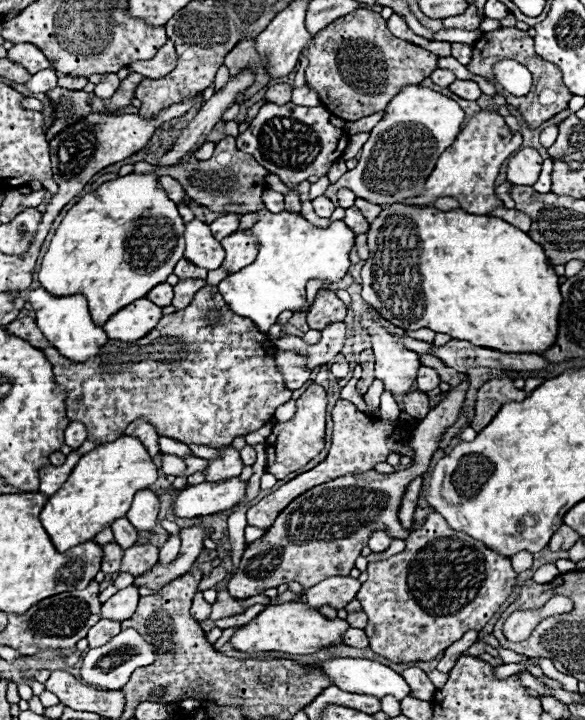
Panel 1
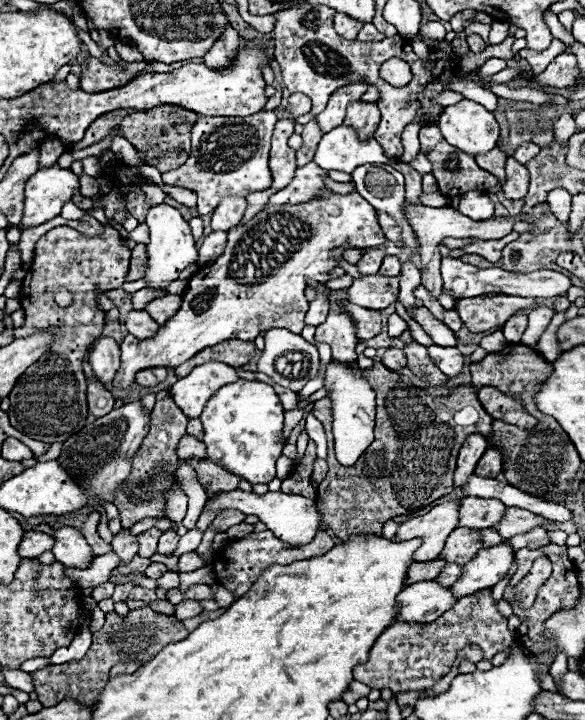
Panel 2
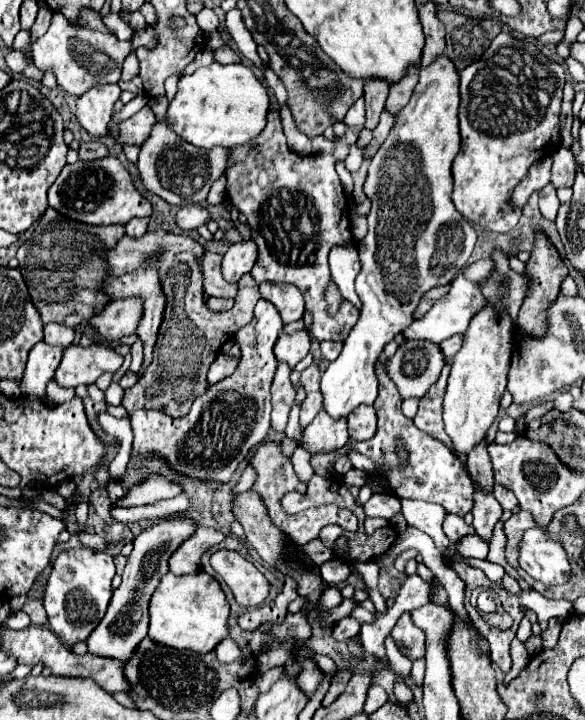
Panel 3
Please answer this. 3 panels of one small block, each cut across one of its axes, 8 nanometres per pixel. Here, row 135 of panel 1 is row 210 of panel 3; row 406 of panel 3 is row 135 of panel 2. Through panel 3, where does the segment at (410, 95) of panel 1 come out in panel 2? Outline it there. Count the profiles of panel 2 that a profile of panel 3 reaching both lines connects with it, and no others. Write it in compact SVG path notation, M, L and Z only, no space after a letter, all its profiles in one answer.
M338 126L322 136L314 162L322 170L340 170L350 174L360 164L388 164L390 160L374 138L360 142L356 130Z

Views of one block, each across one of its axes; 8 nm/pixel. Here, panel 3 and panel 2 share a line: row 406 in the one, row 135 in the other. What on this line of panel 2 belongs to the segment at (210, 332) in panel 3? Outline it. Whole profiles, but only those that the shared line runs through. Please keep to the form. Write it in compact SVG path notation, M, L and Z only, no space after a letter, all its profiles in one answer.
M156 106L152 110L126 116L120 126L124 128L124 138L146 154L150 166L156 166L160 172L168 172L182 166L184 160L190 156L190 128L196 122L196 118L198 114L186 108Z

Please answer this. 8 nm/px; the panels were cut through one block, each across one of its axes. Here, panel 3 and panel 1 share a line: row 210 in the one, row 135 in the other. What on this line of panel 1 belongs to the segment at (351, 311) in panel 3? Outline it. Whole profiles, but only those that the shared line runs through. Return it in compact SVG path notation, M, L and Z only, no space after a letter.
M266 102L248 130L236 138L242 152L252 154L270 174L282 178L290 188L308 180L310 176L326 176L330 166L344 154L348 136L342 128L330 124L330 112L324 106L304 108L292 102L276 106Z

